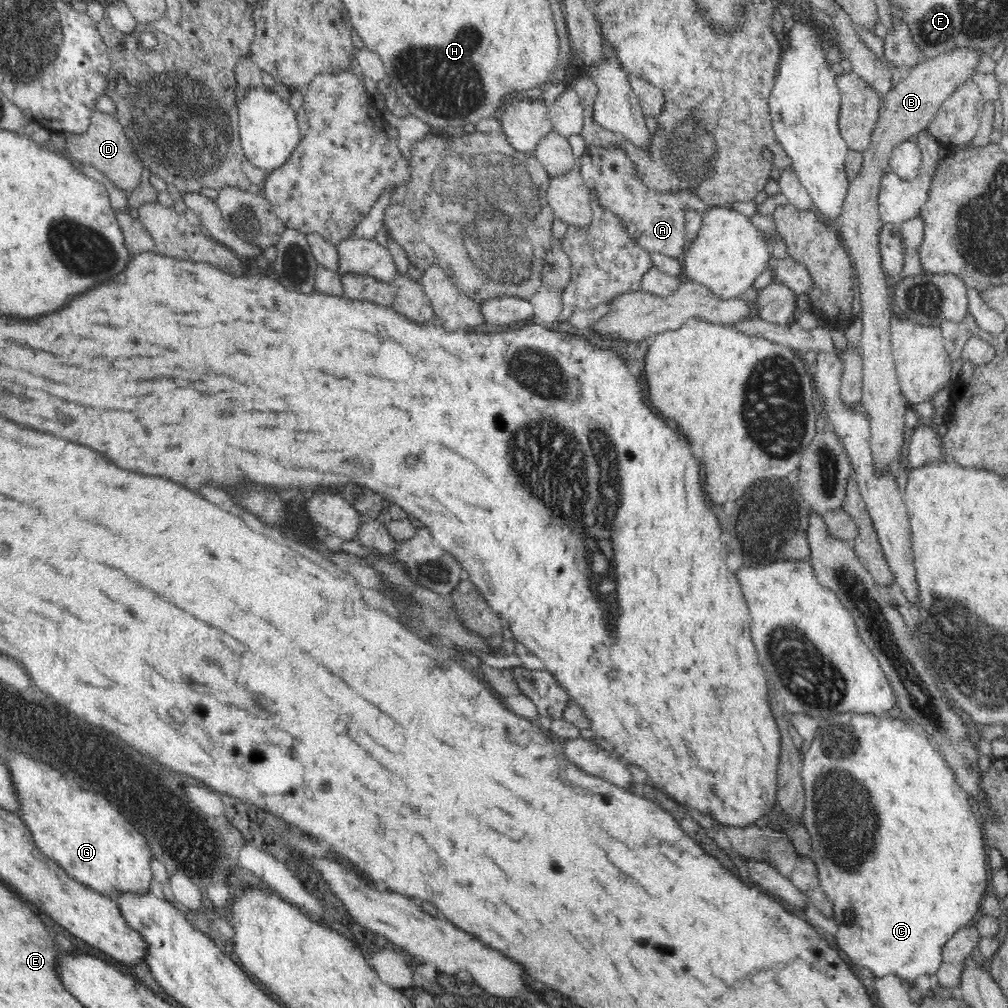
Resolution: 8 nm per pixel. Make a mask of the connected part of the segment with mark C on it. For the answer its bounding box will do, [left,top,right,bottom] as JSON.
[800,712,990,982]

